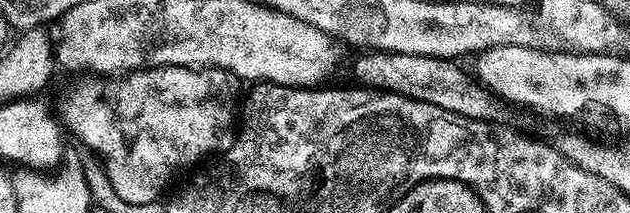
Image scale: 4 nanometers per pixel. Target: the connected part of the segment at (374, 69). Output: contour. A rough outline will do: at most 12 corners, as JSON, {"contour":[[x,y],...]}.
{"contour":[[362,52],[361,85],[497,119],[499,99],[449,58]]}

